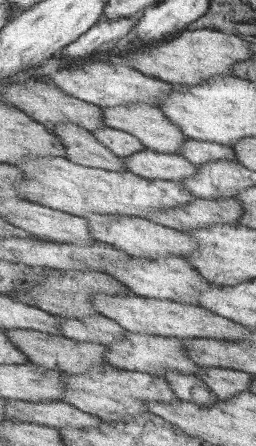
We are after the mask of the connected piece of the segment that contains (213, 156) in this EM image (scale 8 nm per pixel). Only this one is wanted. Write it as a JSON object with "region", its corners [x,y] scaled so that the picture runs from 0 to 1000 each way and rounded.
{"region":[[[750,312],[727,314],[727,321],[711,323],[711,332],[688,341],[688,348],[727,352],[734,361],[750,361],[770,372],[855,359],[922,363],[922,343],[914,343],[906,327]]]}

